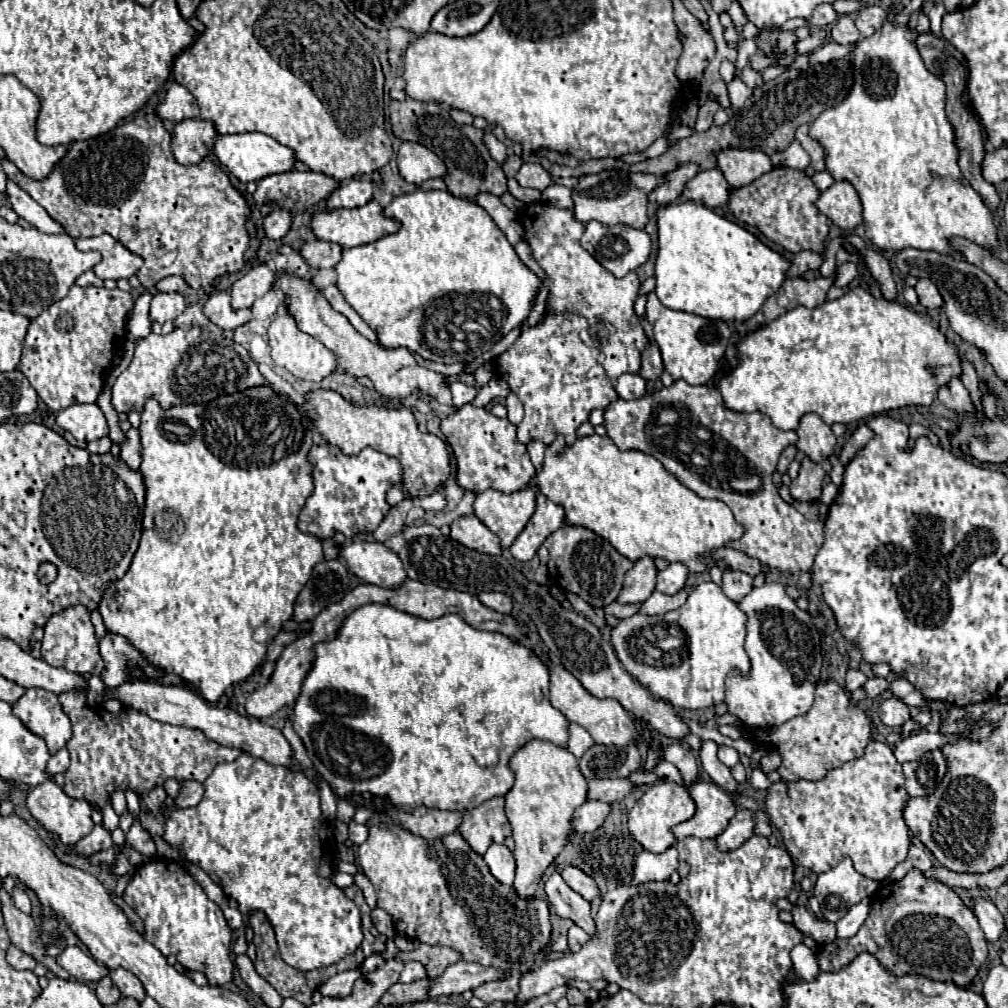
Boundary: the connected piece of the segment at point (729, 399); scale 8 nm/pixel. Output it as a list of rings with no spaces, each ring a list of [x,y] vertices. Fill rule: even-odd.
[[[855,287],[851,291],[847,291],[841,299],[835,299],[835,301],[825,301],[823,305],[815,307],[815,309],[807,309],[803,305],[783,313],[781,317],[777,317],[775,321],[763,325],[763,327],[757,327],[753,331],[749,331],[747,335],[743,335],[739,341],[737,341],[737,357],[739,357],[739,363],[735,367],[731,367],[731,371],[723,371],[719,367],[717,371],[717,381],[715,381],[715,387],[719,389],[721,397],[723,397],[723,403],[727,409],[731,411],[737,411],[737,413],[755,413],[755,411],[761,411],[765,415],[771,417],[771,423],[783,431],[793,431],[797,429],[797,423],[799,419],[805,415],[805,413],[817,413],[823,423],[827,425],[833,425],[833,423],[851,423],[851,421],[857,421],[857,419],[867,419],[871,415],[877,415],[877,413],[885,413],[885,411],[891,411],[891,409],[897,409],[897,407],[905,407],[905,405],[931,405],[935,395],[937,395],[937,389],[941,385],[945,385],[949,381],[951,375],[959,375],[961,373],[961,361],[957,357],[957,347],[953,343],[949,343],[945,339],[945,335],[939,331],[939,327],[933,323],[933,319],[929,315],[921,315],[921,313],[915,313],[903,305],[899,305],[897,301],[889,303],[885,301],[883,297],[875,299],[871,293],[867,293],[865,289],[861,287]],[[933,365],[935,367],[935,373],[929,373],[927,367]]]

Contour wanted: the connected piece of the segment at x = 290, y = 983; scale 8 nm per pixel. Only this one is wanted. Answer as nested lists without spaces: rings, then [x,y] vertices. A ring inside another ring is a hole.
[[[257,911],[257,913],[253,913],[253,915],[249,917],[247,925],[249,925],[249,929],[253,929],[253,943],[255,943],[255,947],[257,947],[255,971],[257,971],[257,973],[267,981],[267,983],[271,983],[271,985],[273,985],[273,989],[275,989],[283,999],[293,997],[293,999],[297,999],[299,1003],[303,1003],[305,1007],[309,1007],[309,1005],[311,1005],[311,995],[313,995],[313,991],[315,991],[315,989],[317,989],[325,979],[329,979],[331,975],[335,975],[338,972],[356,968],[359,965],[355,954],[351,954],[346,956],[337,964],[331,965],[331,967],[315,969],[315,971],[307,971],[307,973],[297,971],[297,969],[289,967],[289,965],[281,959],[281,955],[279,955],[279,947],[277,947],[277,941],[275,941],[275,933],[273,933],[271,923],[267,921],[267,917],[265,917],[263,913],[259,913],[259,911]]]

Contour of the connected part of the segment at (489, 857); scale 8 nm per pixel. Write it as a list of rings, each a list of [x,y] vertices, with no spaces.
[[[493,843],[487,853],[485,853],[485,863],[491,869],[491,875],[503,883],[503,885],[513,885],[515,877],[515,859],[513,853],[509,851],[507,845],[503,843]]]

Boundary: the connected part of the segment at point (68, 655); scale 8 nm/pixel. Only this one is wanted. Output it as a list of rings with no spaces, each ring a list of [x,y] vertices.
[[[73,605],[63,609],[61,613],[55,613],[47,625],[45,625],[45,637],[41,641],[41,655],[51,667],[63,667],[73,673],[91,673],[101,675],[105,665],[99,655],[99,641],[93,633],[91,615],[83,605]]]

